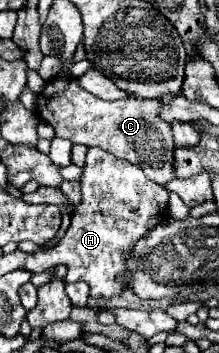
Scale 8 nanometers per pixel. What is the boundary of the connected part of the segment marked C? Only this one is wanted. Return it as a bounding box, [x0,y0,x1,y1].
[37,78,175,184]

